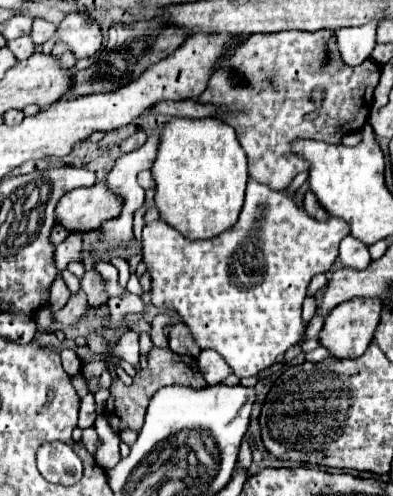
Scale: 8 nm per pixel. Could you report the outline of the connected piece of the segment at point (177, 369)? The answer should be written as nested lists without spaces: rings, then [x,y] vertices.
[[[152,348],[148,354],[148,366],[138,370],[138,374],[134,376],[134,382],[130,386],[122,384],[120,380],[114,380],[110,386],[110,398],[108,398],[106,408],[112,410],[110,414],[118,416],[114,422],[114,428],[116,430],[124,430],[124,428],[140,430],[144,424],[144,414],[148,408],[148,402],[154,396],[154,390],[160,390],[160,388],[170,386],[170,384],[180,384],[180,386],[190,386],[190,388],[204,388],[206,386],[200,370],[196,366],[196,358],[178,356],[170,348]]]

